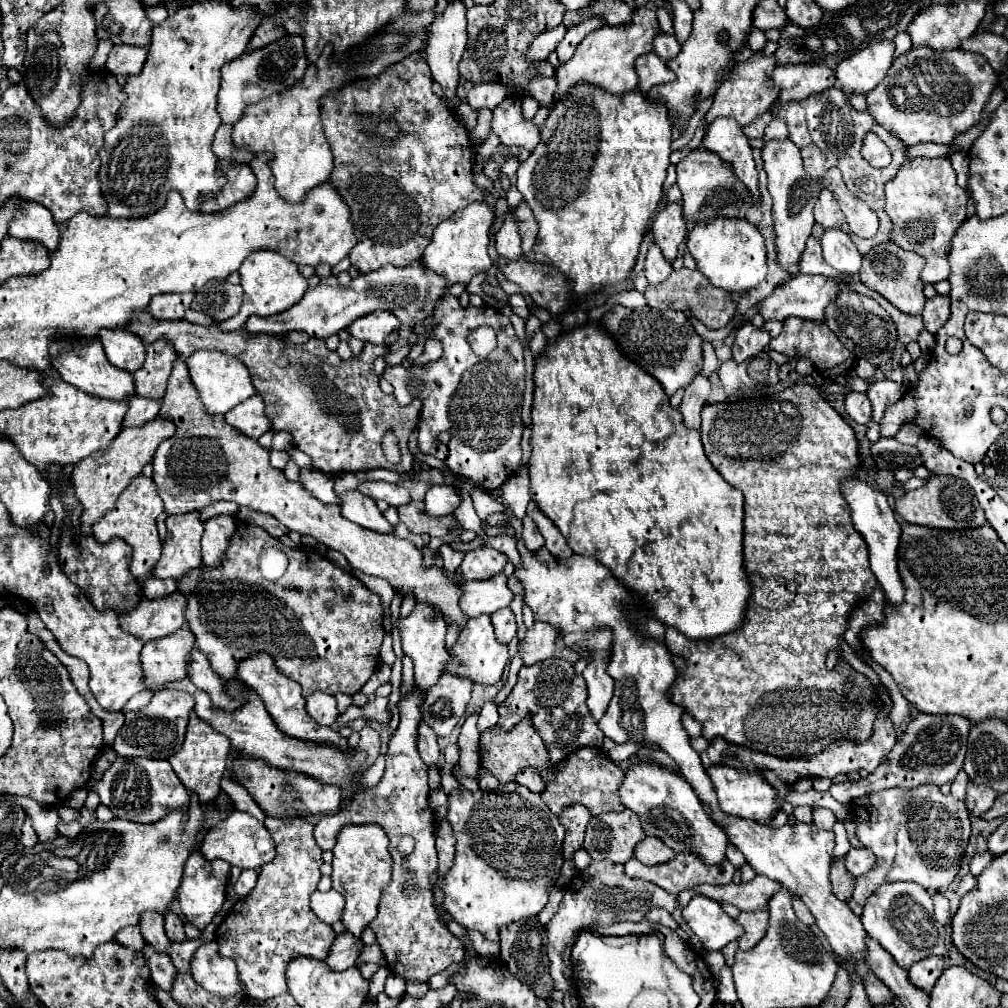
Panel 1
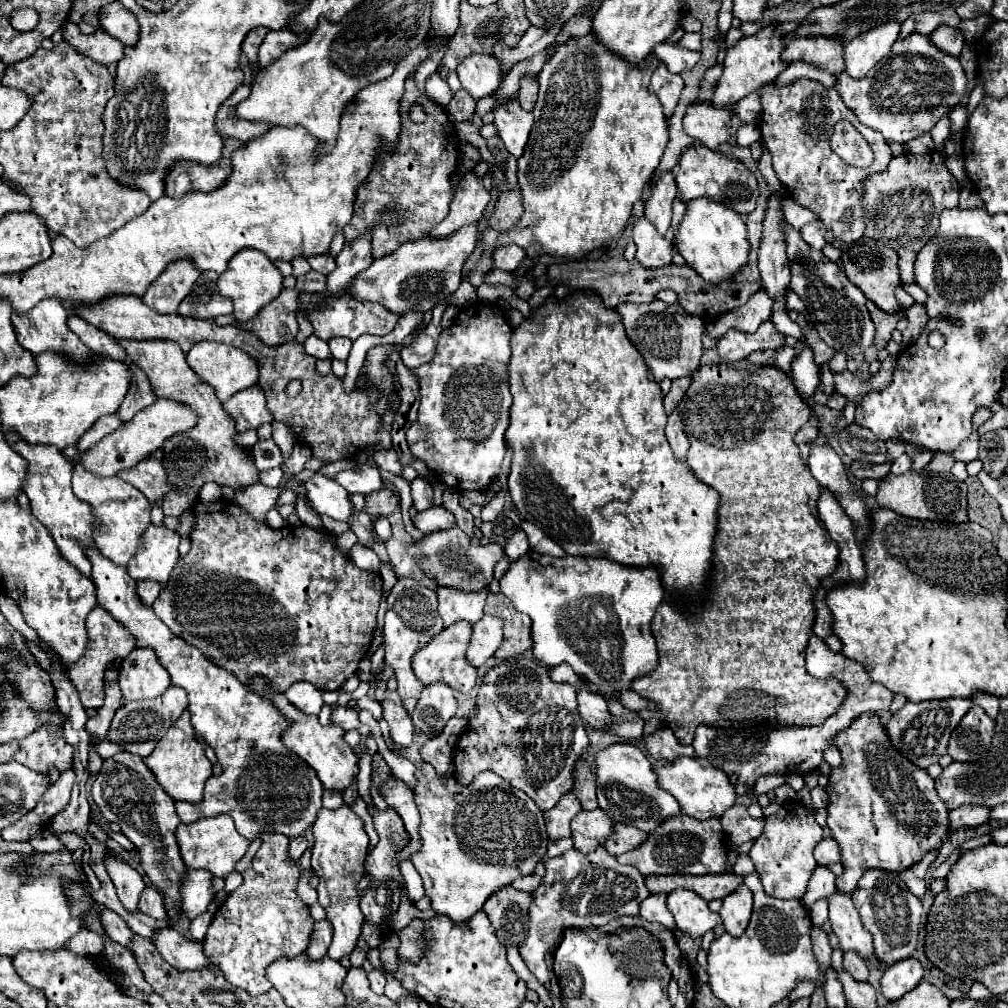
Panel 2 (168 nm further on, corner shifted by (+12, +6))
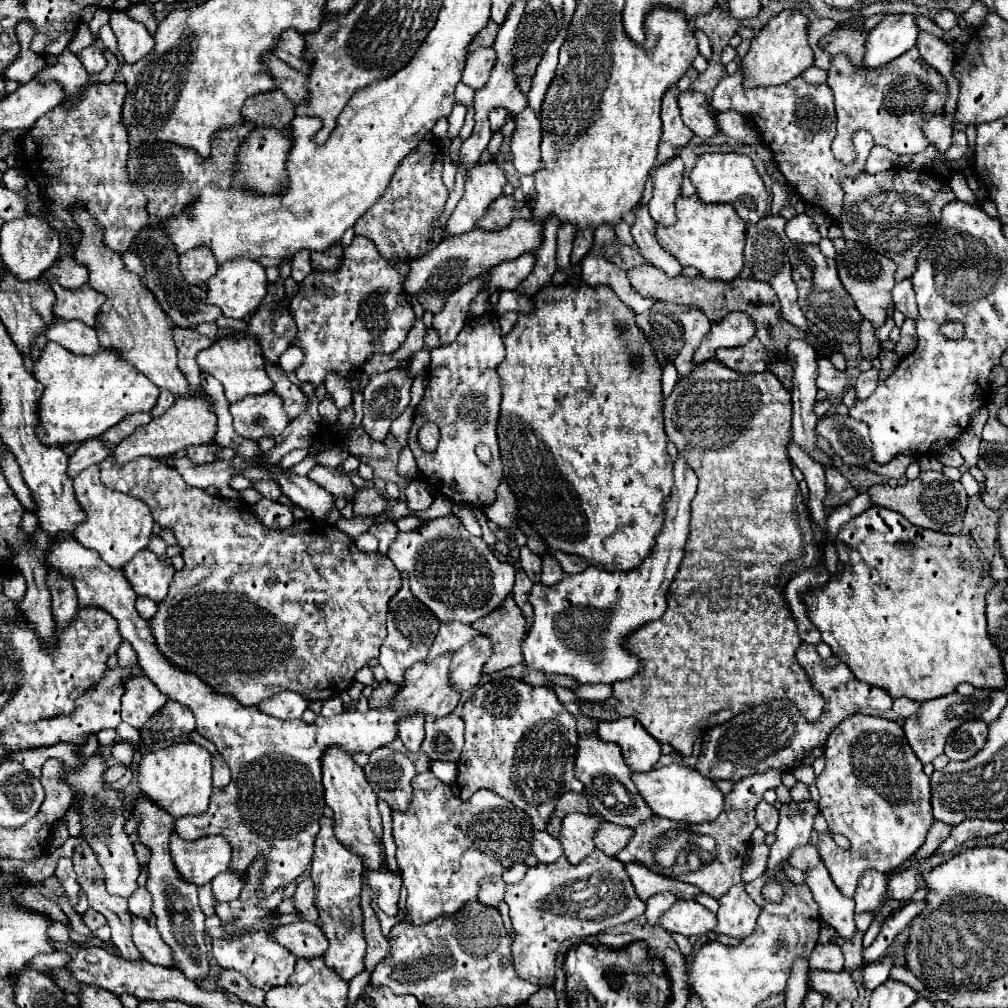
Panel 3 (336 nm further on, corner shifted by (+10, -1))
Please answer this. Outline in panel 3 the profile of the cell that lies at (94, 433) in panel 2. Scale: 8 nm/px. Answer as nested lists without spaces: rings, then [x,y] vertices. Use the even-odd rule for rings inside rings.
[[[87,440],[69,458],[69,468],[67,468],[69,478],[75,478],[81,470],[85,470],[91,464],[99,464],[101,460],[105,460],[105,456],[109,456],[109,450],[101,446],[99,440]]]

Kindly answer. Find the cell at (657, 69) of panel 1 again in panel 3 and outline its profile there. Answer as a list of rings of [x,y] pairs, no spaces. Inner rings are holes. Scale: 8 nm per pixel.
[[[667,92],[665,100],[661,104],[661,140],[663,142],[671,142],[673,148],[683,148],[689,144],[689,140],[695,136],[689,128],[685,128],[681,116],[679,116],[679,108],[677,108],[677,96],[675,92]]]

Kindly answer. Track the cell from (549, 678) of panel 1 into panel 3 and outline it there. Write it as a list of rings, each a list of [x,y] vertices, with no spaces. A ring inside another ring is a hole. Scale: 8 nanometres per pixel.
[[[505,678],[501,682],[487,682],[487,684],[481,684],[475,688],[475,694],[465,702],[463,710],[461,710],[461,718],[465,720],[465,748],[461,752],[461,758],[459,758],[459,788],[461,788],[461,800],[469,800],[471,794],[475,794],[477,790],[491,790],[503,798],[507,798],[509,802],[513,802],[513,806],[521,808],[529,818],[531,818],[531,826],[533,830],[545,830],[545,824],[557,804],[557,800],[565,794],[565,792],[583,792],[583,784],[575,778],[573,774],[573,760],[575,760],[575,742],[577,742],[577,730],[575,730],[575,718],[563,708],[563,704],[557,700],[555,692],[549,690],[549,688],[535,688],[535,686],[529,686],[521,680],[511,680],[511,678]]]

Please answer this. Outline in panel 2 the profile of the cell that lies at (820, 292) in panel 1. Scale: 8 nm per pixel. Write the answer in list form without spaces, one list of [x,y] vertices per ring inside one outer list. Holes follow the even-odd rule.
[[[759,289],[745,305],[733,309],[731,313],[725,313],[717,321],[723,321],[725,329],[741,329],[745,333],[753,333],[763,321],[771,317],[773,303],[775,299],[767,293],[767,289]]]

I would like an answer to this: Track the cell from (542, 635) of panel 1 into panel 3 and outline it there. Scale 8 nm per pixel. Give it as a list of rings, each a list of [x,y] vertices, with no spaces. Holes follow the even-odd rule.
[[[509,596],[501,608],[473,622],[471,626],[493,644],[493,654],[485,662],[483,674],[493,674],[523,662],[521,644],[525,638],[525,616],[513,602],[513,596]]]

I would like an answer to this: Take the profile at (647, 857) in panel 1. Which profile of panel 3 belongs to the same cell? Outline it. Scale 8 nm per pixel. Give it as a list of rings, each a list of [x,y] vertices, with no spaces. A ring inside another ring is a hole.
[[[599,822],[595,834],[593,834],[593,842],[595,848],[603,850],[609,856],[617,856],[631,840],[633,836],[633,828],[627,826],[617,826],[613,822]]]

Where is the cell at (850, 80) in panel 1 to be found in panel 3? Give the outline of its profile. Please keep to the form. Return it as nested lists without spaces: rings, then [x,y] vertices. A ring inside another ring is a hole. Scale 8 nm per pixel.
[[[895,14],[885,16],[867,38],[867,54],[865,66],[879,68],[881,64],[891,62],[893,58],[901,56],[909,48],[915,46],[919,34],[919,26],[915,22],[915,14]]]

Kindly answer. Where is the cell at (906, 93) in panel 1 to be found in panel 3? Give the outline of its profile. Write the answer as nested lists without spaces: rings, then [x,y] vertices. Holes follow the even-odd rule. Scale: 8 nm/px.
[[[917,48],[881,68],[855,66],[845,54],[837,54],[831,58],[827,84],[835,98],[837,130],[867,130],[875,144],[889,148],[897,156],[923,152],[929,146],[921,136],[919,116],[941,114],[947,98],[947,80],[919,58]]]

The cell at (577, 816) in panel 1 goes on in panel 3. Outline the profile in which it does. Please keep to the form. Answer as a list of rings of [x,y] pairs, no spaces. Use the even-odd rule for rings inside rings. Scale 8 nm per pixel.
[[[565,792],[565,796],[561,796],[561,800],[557,800],[555,812],[551,814],[549,822],[547,822],[547,832],[551,832],[551,836],[557,838],[561,820],[571,814],[571,812],[581,812],[581,814],[589,814],[589,802],[585,800],[583,794],[579,792]]]

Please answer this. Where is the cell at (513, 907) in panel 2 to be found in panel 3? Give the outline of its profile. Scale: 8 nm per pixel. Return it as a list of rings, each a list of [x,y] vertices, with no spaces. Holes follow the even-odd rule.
[[[491,876],[481,880],[479,884],[479,900],[489,904],[489,906],[497,906],[503,900],[505,894],[505,882],[501,876]]]

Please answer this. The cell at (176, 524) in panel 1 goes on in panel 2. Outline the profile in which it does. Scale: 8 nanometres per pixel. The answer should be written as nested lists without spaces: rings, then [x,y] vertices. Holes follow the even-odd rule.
[[[149,525],[147,537],[143,537],[143,545],[139,553],[127,565],[129,575],[137,581],[153,579],[165,583],[169,579],[171,569],[179,561],[179,533],[165,525]]]

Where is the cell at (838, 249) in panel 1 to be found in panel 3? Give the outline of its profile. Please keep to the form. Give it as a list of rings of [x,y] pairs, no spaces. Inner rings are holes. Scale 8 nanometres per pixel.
[[[797,214],[795,218],[787,220],[785,234],[789,236],[789,240],[801,242],[801,244],[819,244],[821,240],[817,224],[807,214]]]

